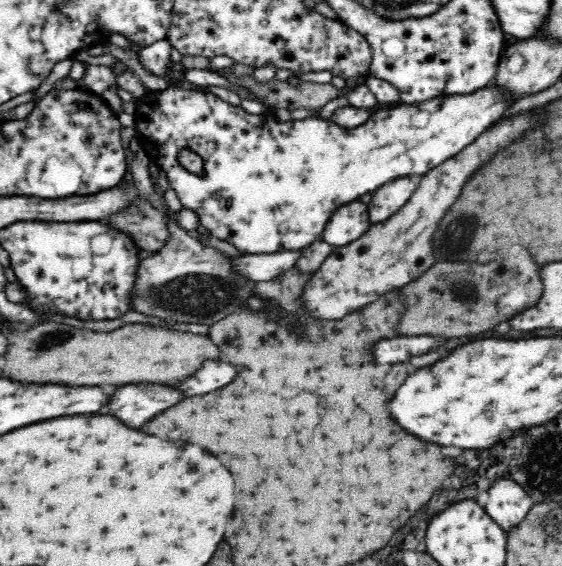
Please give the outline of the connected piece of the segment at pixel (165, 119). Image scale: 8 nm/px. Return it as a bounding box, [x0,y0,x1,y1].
[133,81,519,254]

